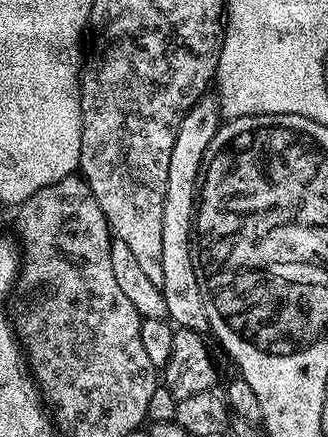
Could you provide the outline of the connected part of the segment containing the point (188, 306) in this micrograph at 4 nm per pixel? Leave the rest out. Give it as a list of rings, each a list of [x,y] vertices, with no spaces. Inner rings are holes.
[[[205,95],[181,119],[173,155],[169,155],[169,180],[165,183],[165,207],[161,211],[161,275],[167,317],[180,329],[207,329],[205,303],[199,293],[199,280],[191,262],[193,218],[197,208],[197,190],[201,184],[203,156],[221,124],[219,99]]]

